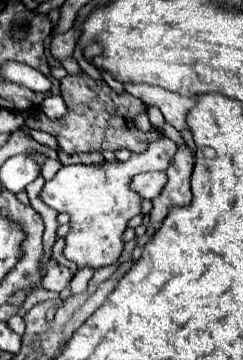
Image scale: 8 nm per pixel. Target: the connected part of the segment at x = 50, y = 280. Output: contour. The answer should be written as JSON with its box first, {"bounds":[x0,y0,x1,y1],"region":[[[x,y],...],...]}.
{"bounds":[41,265,73,293],"region":[[[49,265],[43,271],[41,277],[41,287],[47,291],[55,291],[55,293],[63,293],[69,285],[69,279],[73,277],[73,271],[65,265]]]}

